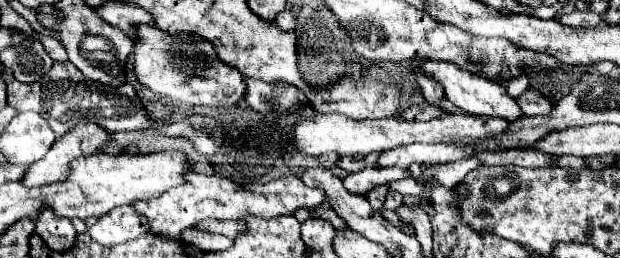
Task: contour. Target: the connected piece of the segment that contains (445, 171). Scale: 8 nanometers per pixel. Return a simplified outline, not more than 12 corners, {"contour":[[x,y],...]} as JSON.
{"contour":[[460,159],[454,163],[424,169],[424,179],[434,177],[452,189],[480,161]]}

